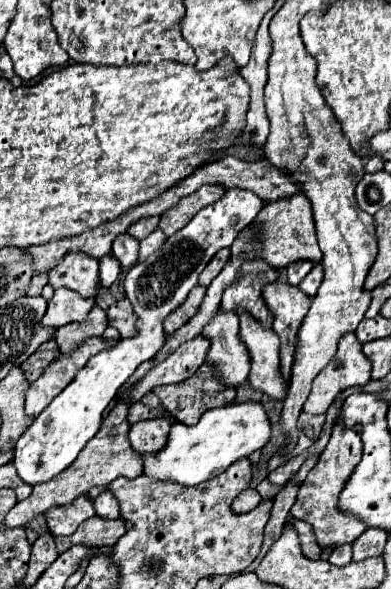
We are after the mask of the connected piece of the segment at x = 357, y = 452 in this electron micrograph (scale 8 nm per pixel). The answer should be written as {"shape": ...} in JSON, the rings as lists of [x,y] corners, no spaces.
{"shape":[[[337,423],[337,427],[333,427],[331,439],[329,439],[325,451],[321,453],[317,465],[309,471],[307,479],[303,481],[303,485],[299,489],[299,497],[297,497],[293,511],[291,511],[291,515],[295,519],[307,521],[313,527],[317,543],[323,549],[325,547],[339,547],[343,543],[353,543],[367,529],[367,525],[361,519],[357,519],[355,515],[343,513],[337,503],[341,489],[349,481],[351,473],[355,471],[353,467],[357,467],[357,463],[361,461],[361,455],[363,455],[363,443],[361,443],[359,431],[361,431],[361,425],[347,429],[343,423]]]}

